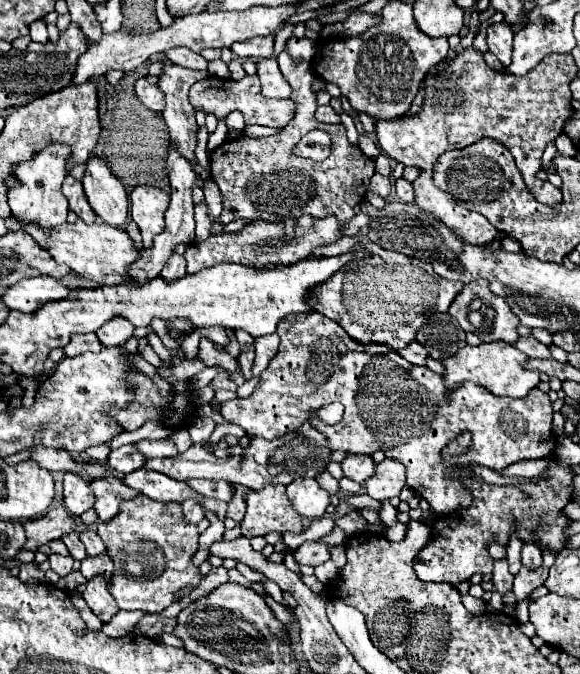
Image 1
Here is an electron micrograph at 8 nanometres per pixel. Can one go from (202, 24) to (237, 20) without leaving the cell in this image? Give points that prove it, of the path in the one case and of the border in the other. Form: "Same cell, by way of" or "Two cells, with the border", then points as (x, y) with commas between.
Same cell, by way of (219, 24)

